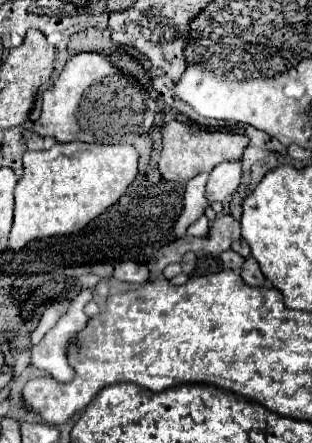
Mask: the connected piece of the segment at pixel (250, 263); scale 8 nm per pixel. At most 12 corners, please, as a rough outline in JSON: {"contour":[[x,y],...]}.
{"contour":[[251,255],[241,265],[241,277],[253,287],[265,285],[257,261]]}

